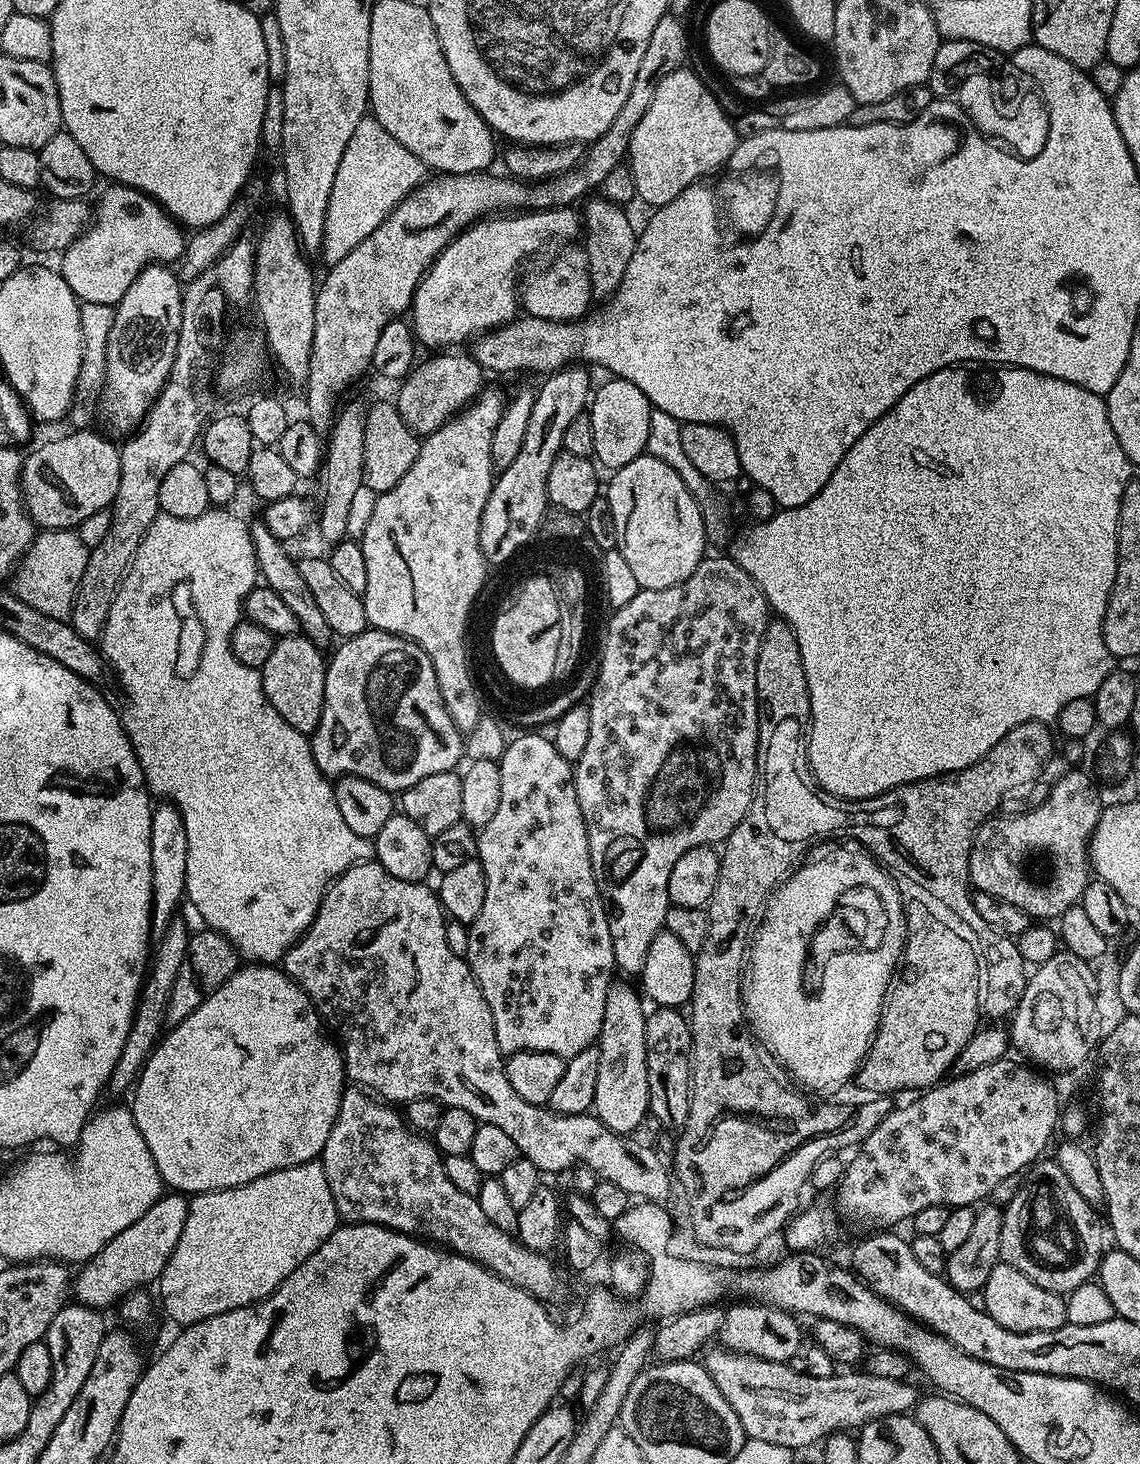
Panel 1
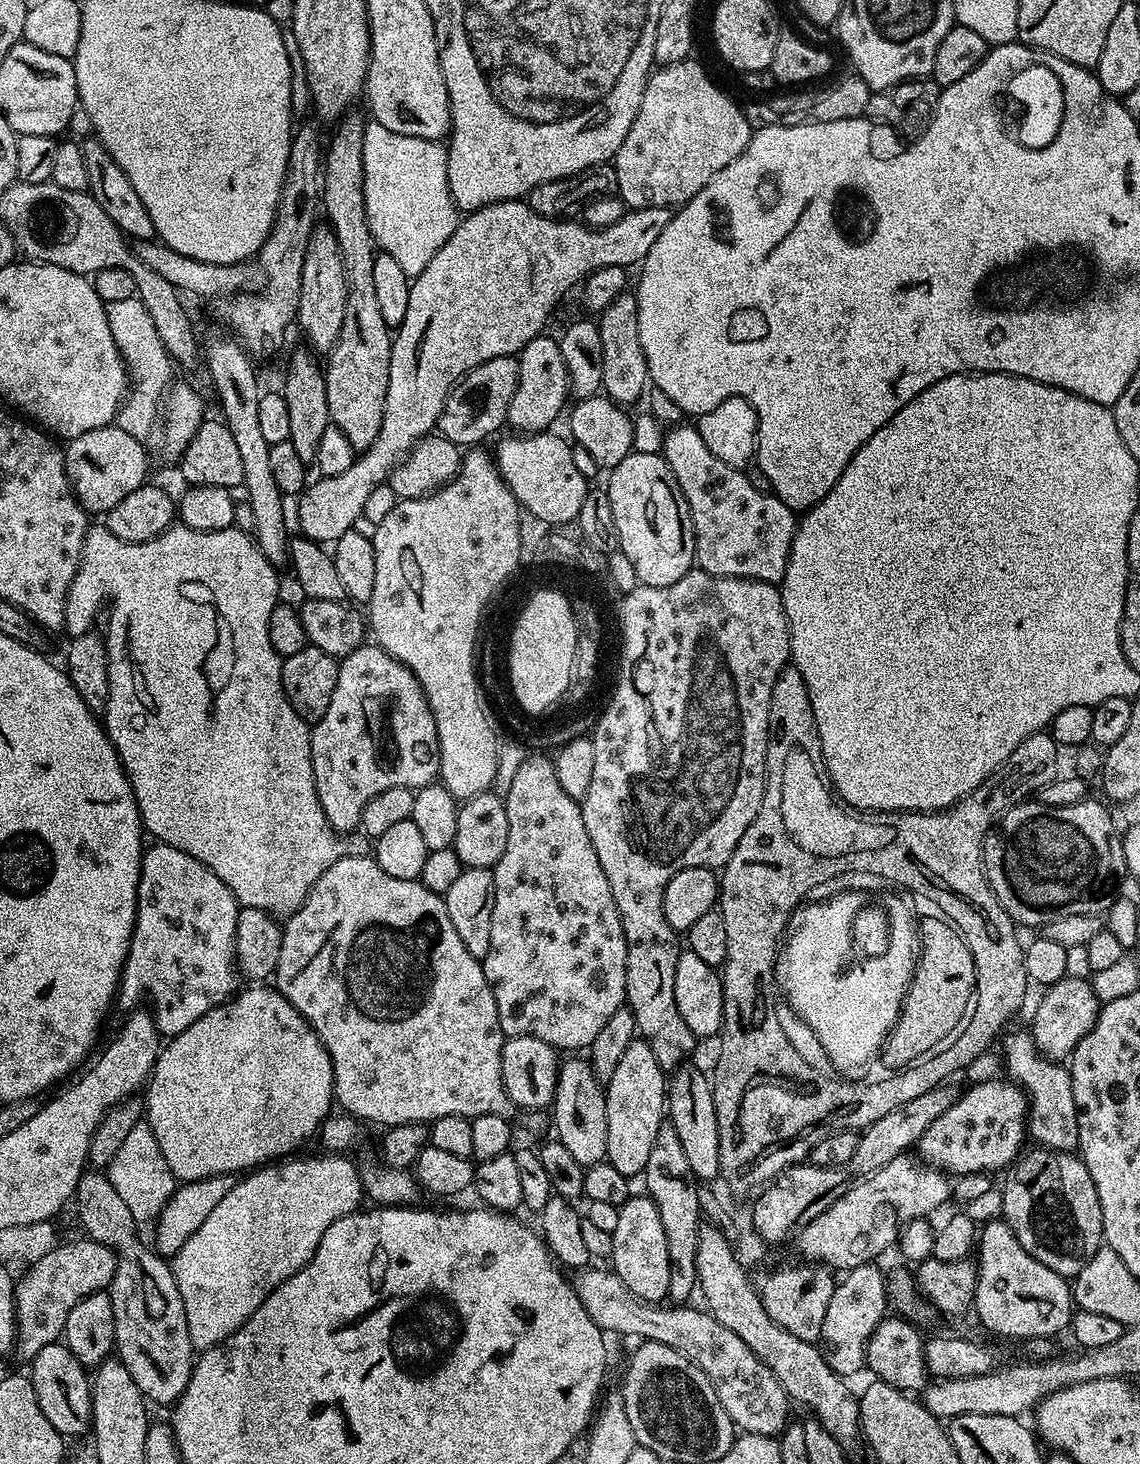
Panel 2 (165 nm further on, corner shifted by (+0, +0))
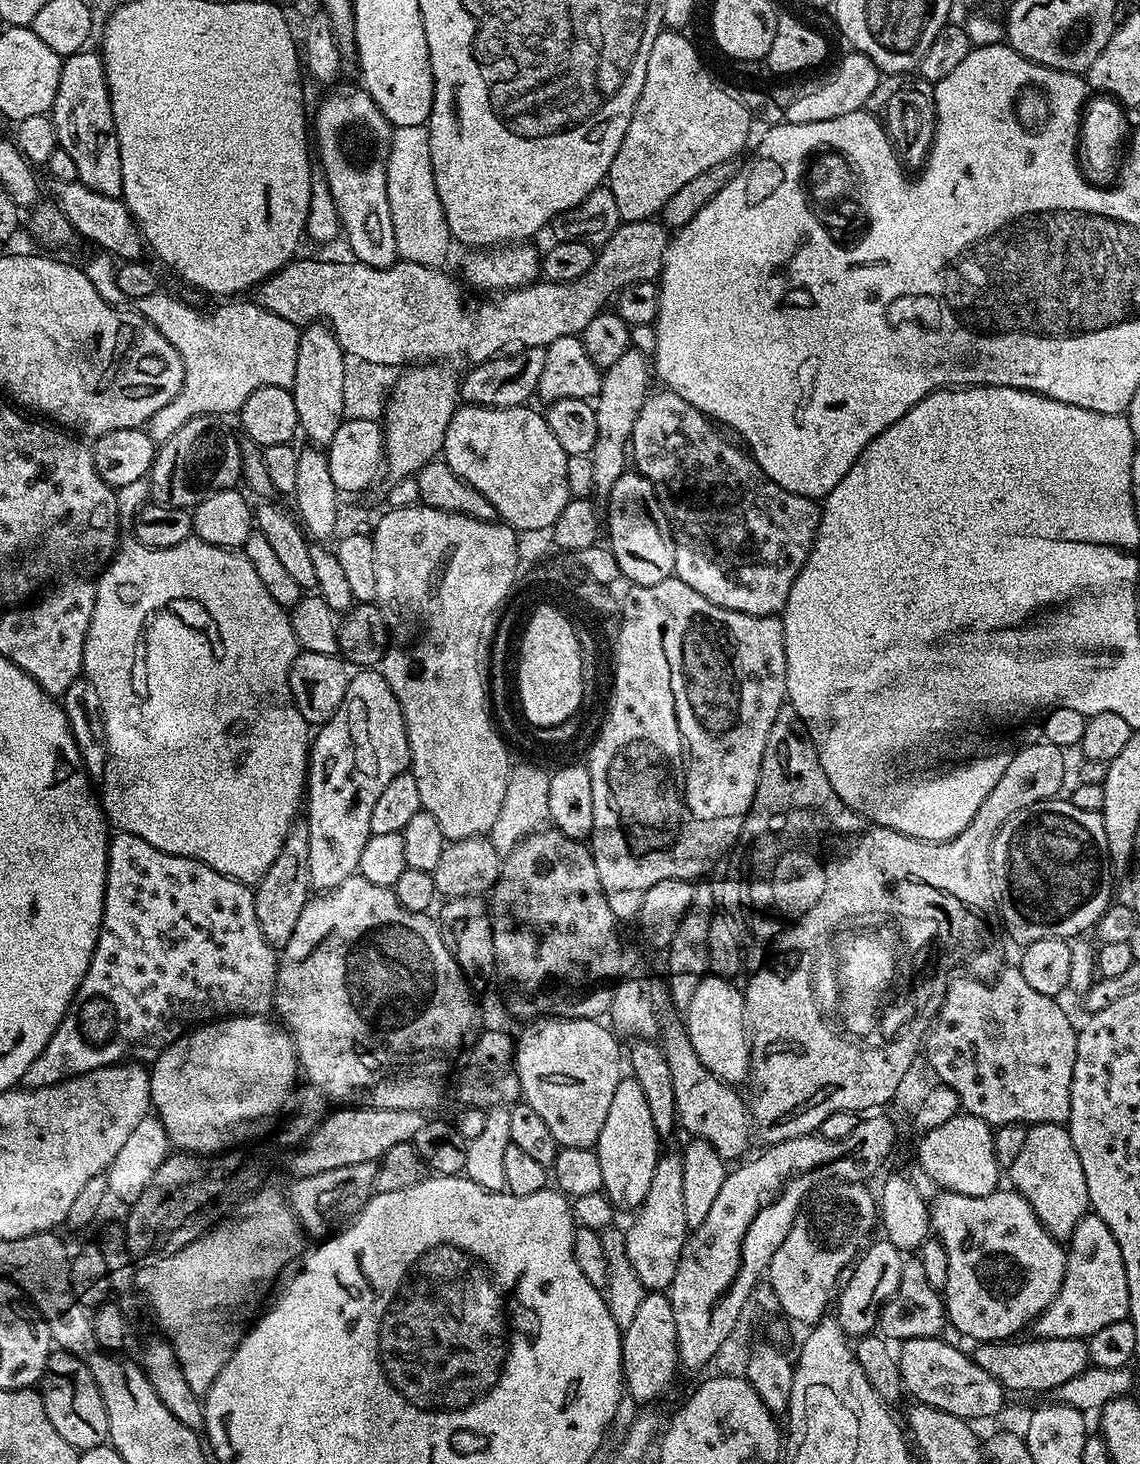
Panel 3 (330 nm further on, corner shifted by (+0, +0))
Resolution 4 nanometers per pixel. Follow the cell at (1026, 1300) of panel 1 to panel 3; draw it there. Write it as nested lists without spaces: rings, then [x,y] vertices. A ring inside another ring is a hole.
[[[940,1190],[930,1201],[930,1228],[934,1233],[935,1239],[942,1242],[942,1246],[946,1250],[947,1262],[950,1265],[946,1277],[946,1286],[942,1289],[946,1320],[955,1331],[960,1332],[969,1341],[974,1340],[973,1342],[1007,1341],[1009,1338],[1015,1337],[1017,1335],[1015,1332],[1022,1331],[1027,1324],[1029,1327],[1035,1321],[1036,1317],[1043,1314],[1046,1306],[1050,1306],[1050,1302],[1058,1294],[1058,1290],[1062,1286],[1066,1262],[1068,1261],[1065,1245],[1061,1241],[1055,1240],[1044,1229],[1042,1222],[1038,1222],[1034,1210],[1030,1206],[1030,1202],[1026,1202],[1026,1198],[1022,1198],[1020,1192],[1015,1190],[1004,1191],[997,1190],[985,1196],[967,1196],[966,1194]]]

